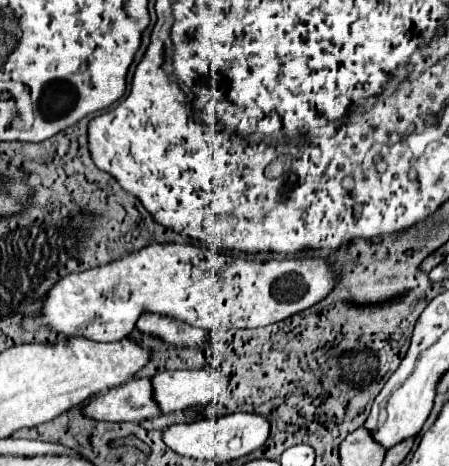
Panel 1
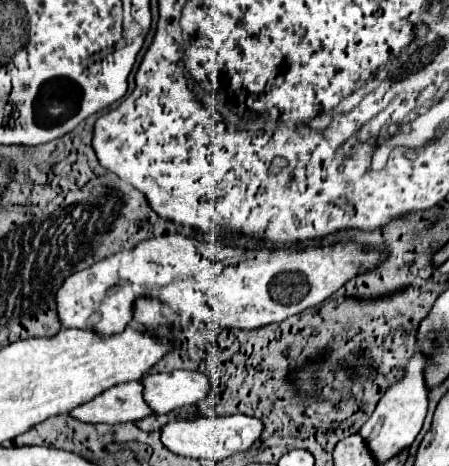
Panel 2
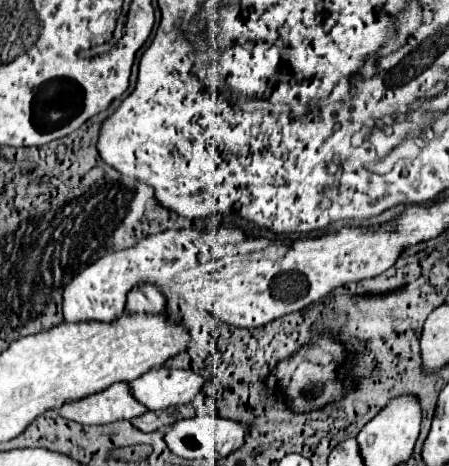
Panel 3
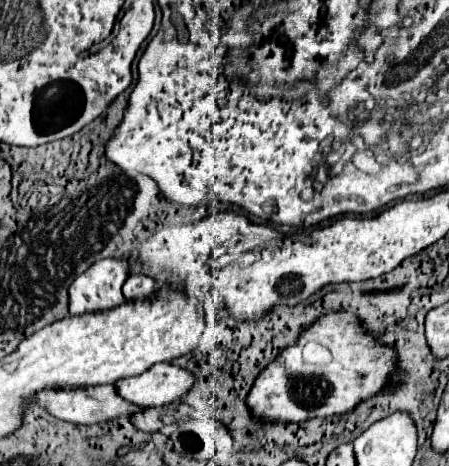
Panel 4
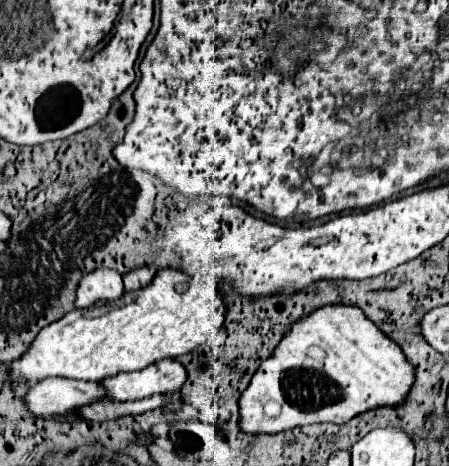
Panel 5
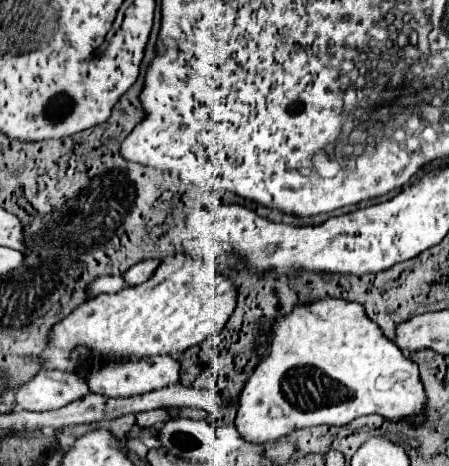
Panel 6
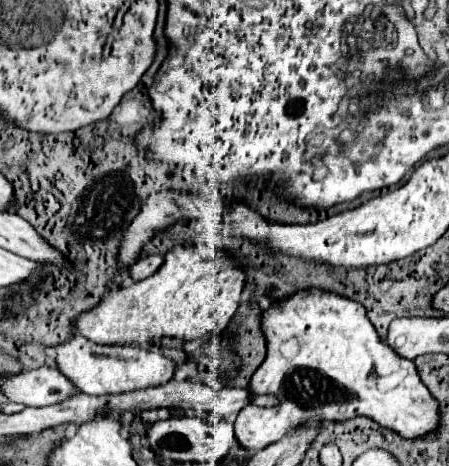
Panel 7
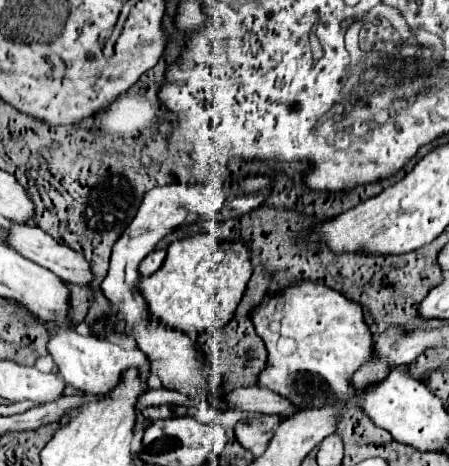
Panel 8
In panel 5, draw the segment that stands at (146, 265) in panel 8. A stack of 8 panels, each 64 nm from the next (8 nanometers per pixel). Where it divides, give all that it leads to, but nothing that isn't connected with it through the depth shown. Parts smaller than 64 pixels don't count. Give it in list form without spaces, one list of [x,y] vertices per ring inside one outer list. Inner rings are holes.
[[[138,268],[138,270],[124,274],[124,290],[132,292],[138,288],[146,288],[152,282],[154,274],[156,274],[154,268]]]

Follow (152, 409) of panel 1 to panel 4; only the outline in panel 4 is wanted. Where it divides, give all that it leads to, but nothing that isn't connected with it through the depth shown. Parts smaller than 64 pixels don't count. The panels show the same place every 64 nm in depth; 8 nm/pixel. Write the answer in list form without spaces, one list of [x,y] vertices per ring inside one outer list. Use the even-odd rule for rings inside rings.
[[[114,384],[100,386],[100,388],[84,388],[84,392],[44,392],[44,396],[40,396],[40,400],[36,402],[58,420],[66,420],[72,424],[100,424],[100,422],[122,418],[122,416],[132,416],[142,410],[140,406],[124,400],[118,394]]]

